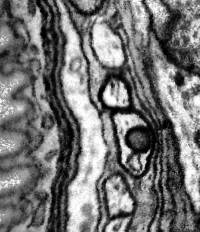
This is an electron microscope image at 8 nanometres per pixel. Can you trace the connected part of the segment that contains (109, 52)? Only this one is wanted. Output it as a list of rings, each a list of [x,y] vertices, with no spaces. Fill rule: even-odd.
[[[106,22],[94,24],[90,34],[92,34],[92,48],[98,62],[110,70],[122,68],[126,58],[124,58],[124,46],[120,36]]]

